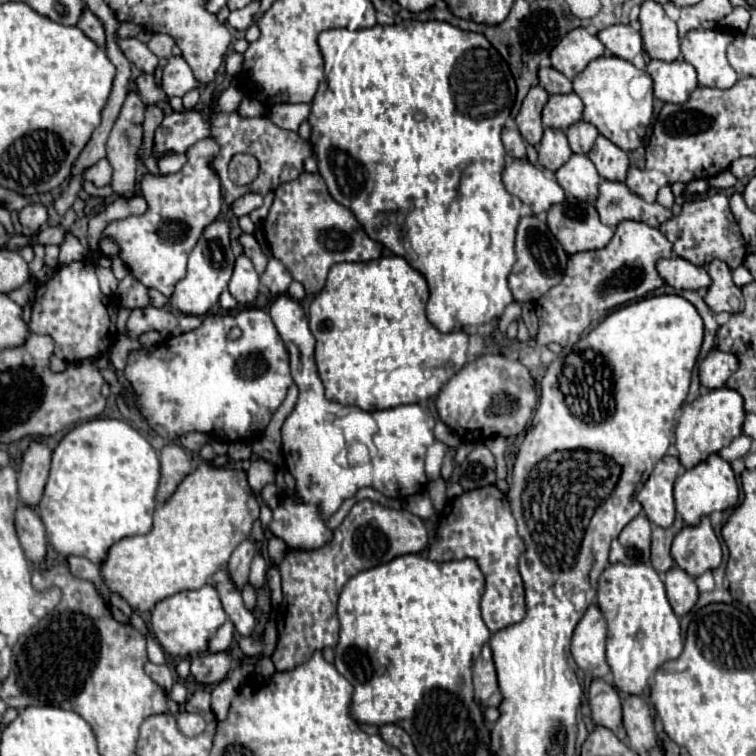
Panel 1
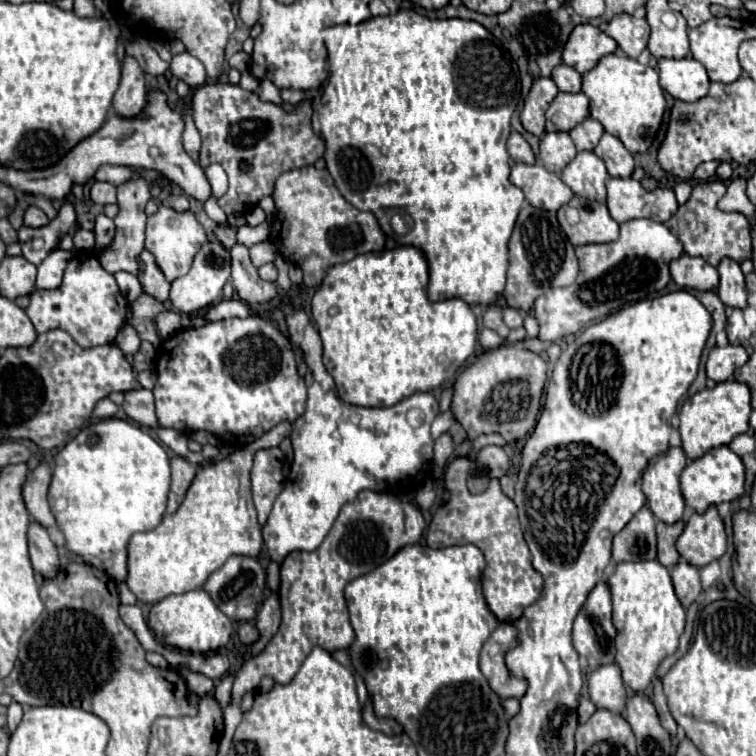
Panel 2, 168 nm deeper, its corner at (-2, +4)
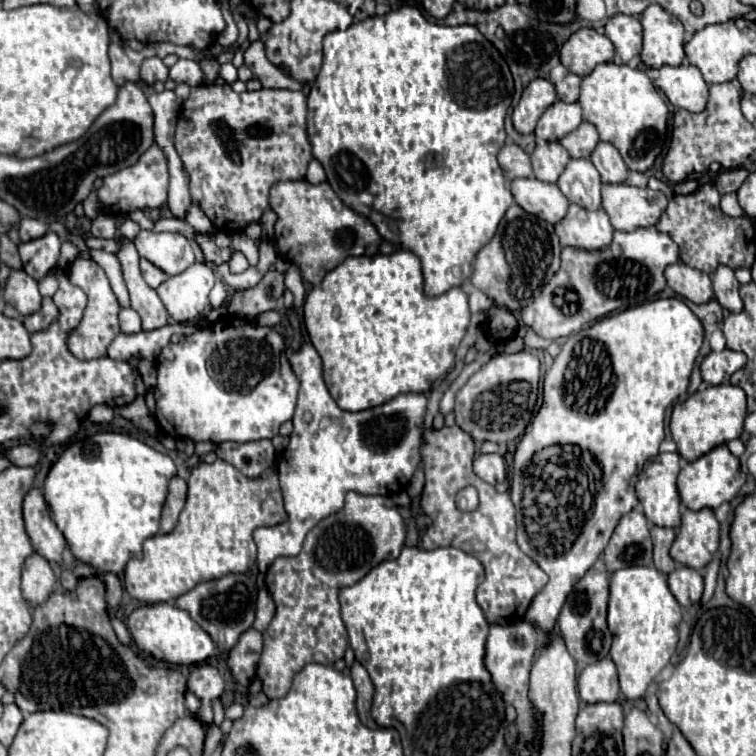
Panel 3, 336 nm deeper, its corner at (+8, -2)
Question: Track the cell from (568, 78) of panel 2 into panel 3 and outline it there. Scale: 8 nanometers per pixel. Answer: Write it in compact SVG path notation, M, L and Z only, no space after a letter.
M568 73L560 83L556 83L556 93L558 93L558 99L560 101L566 101L566 103L574 103L580 95L580 77L574 75L574 73Z

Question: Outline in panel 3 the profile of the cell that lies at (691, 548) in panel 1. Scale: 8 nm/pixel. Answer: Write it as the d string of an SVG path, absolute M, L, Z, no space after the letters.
M712 509L684 511L670 557L690 569L702 569L718 549L718 521Z

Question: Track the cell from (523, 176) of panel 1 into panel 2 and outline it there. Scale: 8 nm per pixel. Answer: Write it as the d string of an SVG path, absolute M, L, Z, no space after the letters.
M518 163L512 167L510 181L524 191L530 205L546 211L558 211L574 197L572 189L542 165Z

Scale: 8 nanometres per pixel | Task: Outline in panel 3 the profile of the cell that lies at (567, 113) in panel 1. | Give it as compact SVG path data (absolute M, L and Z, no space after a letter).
M556 101L550 105L536 125L536 137L546 141L560 141L582 123L582 109L578 103Z

